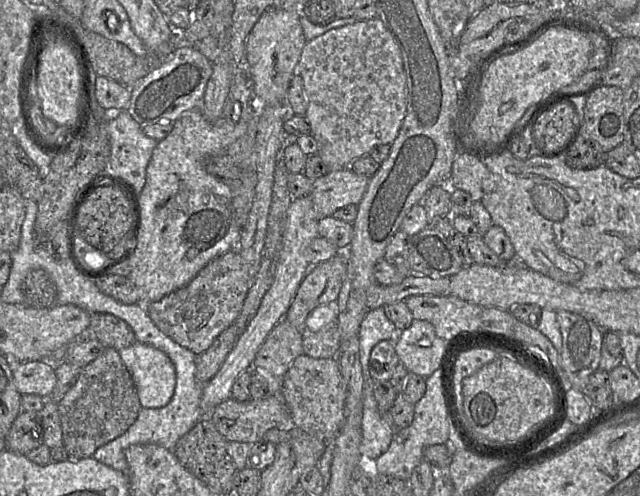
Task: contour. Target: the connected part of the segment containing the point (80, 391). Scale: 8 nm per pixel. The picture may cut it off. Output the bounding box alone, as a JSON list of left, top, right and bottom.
[58,347,140,459]

